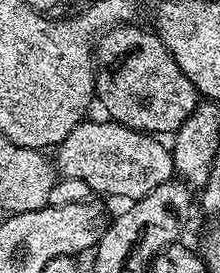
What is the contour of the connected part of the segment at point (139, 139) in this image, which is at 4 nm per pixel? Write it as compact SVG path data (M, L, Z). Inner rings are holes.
M113 120L76 124L53 151L52 162L63 178L84 180L95 195L133 200L148 196L152 188L175 177L171 147L161 137L133 130ZM164 142L164 143L162 143Z

